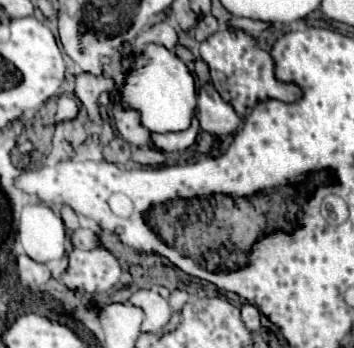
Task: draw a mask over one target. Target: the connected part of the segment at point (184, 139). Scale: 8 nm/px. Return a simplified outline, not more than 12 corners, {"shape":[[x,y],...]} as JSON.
{"shape":[[198,120],[182,132],[152,134],[162,152],[186,150],[196,142]]}

